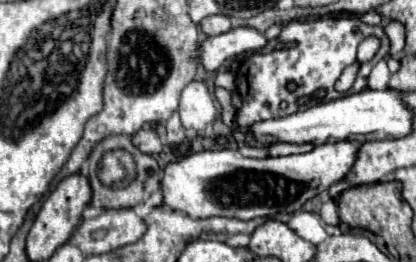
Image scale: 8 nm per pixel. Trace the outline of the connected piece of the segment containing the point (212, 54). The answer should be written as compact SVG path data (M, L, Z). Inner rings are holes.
M238 26L226 34L206 38L200 46L200 62L206 70L214 72L222 66L224 60L236 58L242 52L260 50L268 44L266 36L252 26Z

